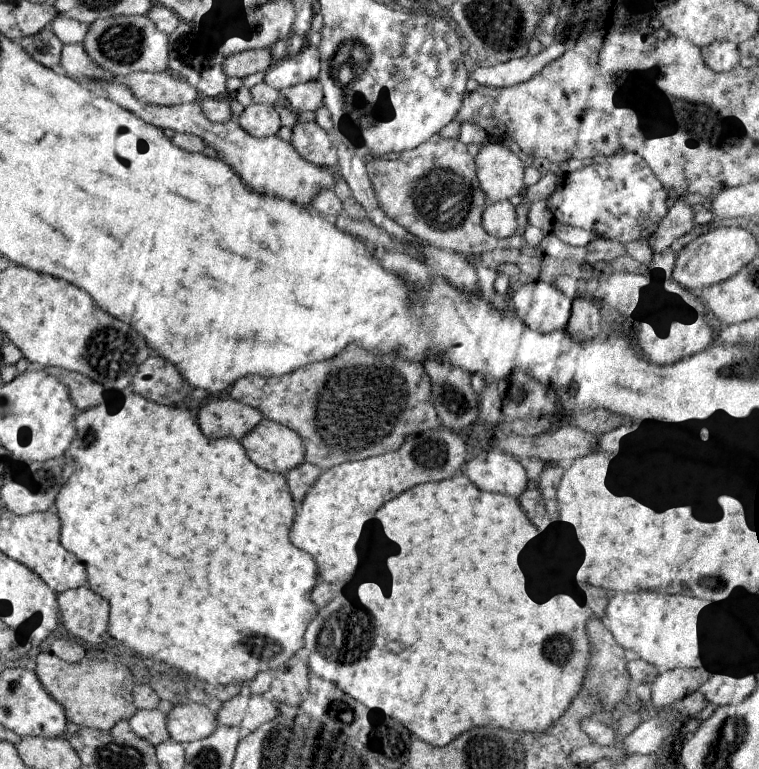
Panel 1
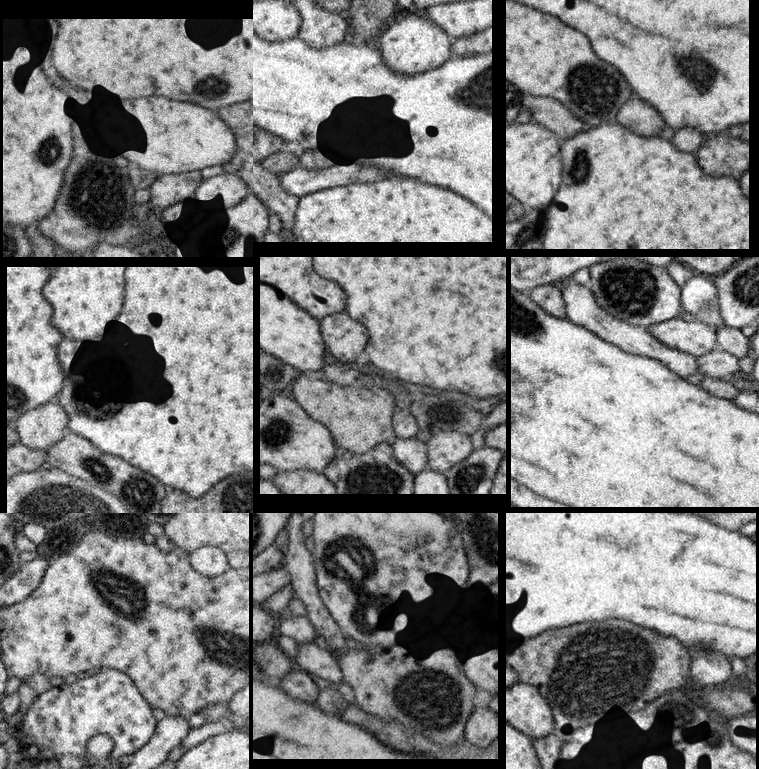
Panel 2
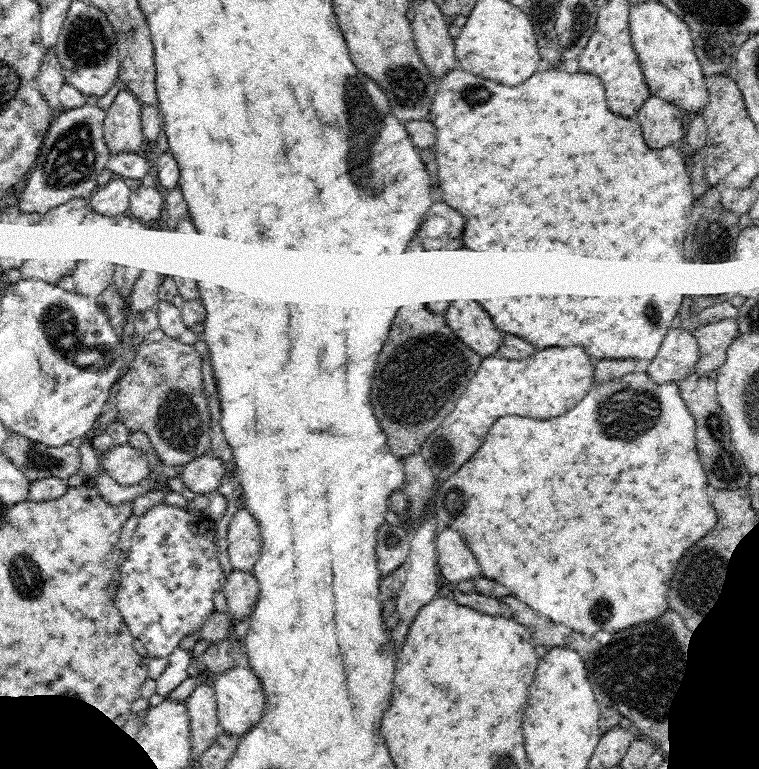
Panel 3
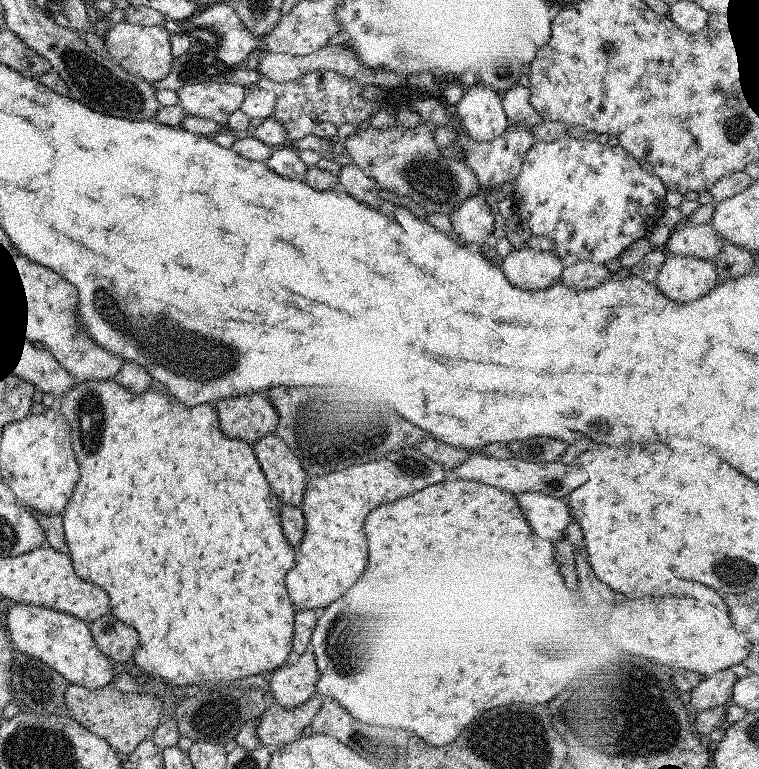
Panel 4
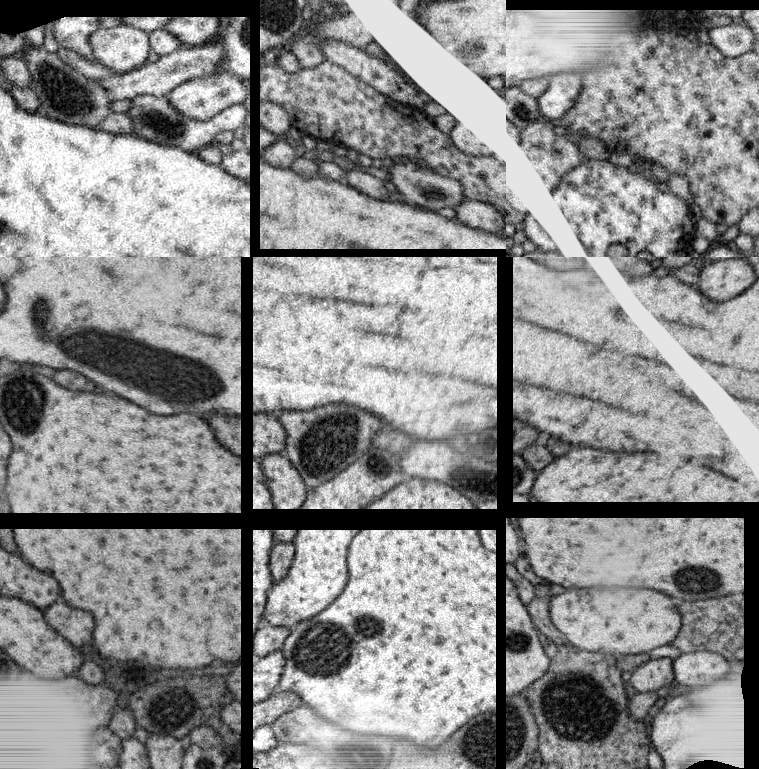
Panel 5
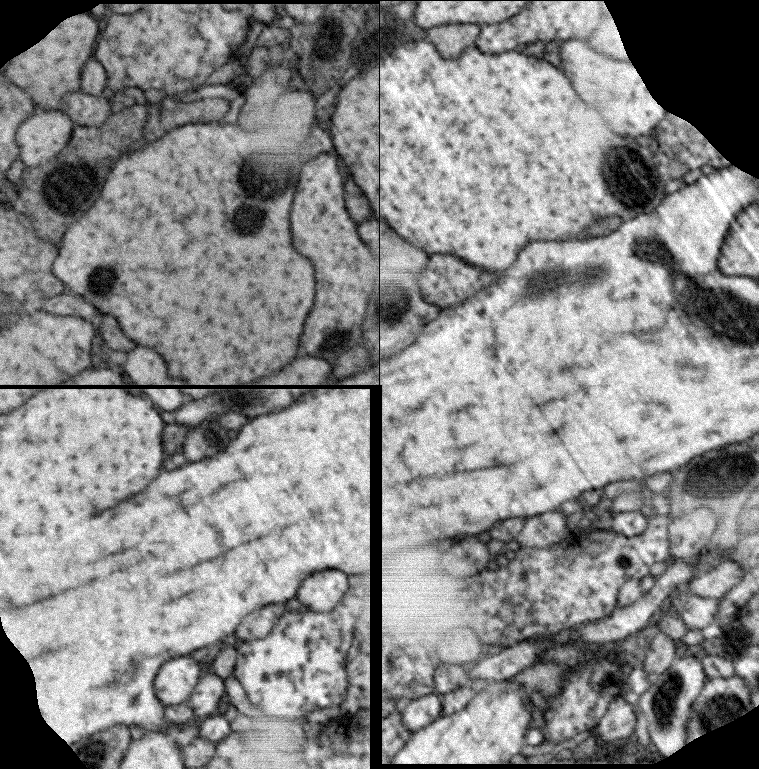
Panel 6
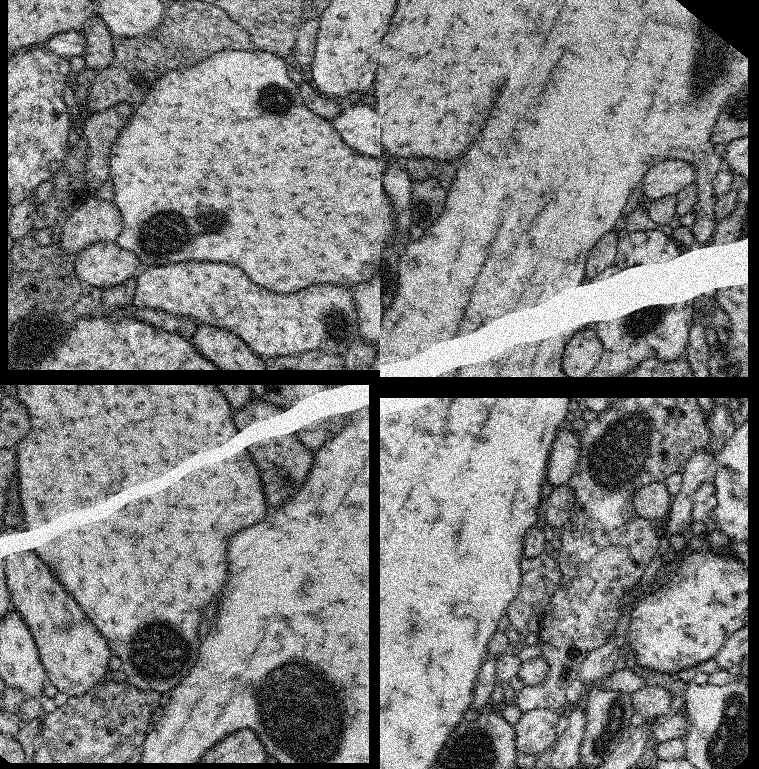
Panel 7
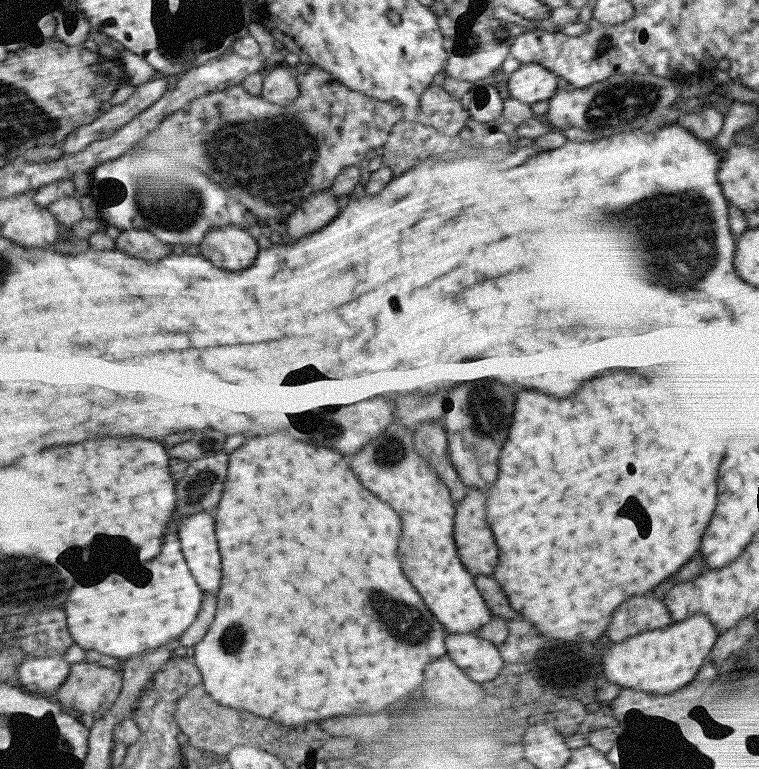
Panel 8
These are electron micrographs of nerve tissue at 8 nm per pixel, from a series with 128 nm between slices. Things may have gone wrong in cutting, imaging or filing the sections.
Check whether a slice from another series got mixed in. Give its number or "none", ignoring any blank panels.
none

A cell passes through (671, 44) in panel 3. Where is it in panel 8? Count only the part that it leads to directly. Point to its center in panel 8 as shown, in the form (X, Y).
(659, 663)

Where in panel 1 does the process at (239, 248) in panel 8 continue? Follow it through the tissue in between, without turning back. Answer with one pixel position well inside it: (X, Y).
(540, 306)

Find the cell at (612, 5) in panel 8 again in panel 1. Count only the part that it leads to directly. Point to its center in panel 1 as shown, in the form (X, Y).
(124, 44)

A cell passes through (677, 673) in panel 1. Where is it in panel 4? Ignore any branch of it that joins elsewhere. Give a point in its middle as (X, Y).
(714, 691)

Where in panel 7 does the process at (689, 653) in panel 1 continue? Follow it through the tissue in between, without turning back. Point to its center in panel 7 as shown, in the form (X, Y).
(364, 16)

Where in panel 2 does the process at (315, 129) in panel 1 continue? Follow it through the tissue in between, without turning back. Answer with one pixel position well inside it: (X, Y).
(315, 662)

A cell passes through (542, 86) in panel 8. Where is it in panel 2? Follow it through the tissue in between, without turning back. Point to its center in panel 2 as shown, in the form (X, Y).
(693, 338)

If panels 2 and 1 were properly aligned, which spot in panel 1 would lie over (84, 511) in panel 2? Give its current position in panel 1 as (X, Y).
(331, 758)

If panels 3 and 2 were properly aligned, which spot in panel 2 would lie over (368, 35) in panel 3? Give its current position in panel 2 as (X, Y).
(542, 43)

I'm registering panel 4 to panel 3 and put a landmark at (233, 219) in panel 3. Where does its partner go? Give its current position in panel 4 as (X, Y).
(270, 214)

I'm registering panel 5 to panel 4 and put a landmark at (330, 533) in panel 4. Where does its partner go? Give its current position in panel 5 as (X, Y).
(321, 558)

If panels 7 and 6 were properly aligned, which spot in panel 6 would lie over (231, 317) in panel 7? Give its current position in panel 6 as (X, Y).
(347, 239)

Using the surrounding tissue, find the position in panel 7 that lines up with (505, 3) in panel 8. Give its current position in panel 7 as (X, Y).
(620, 754)

